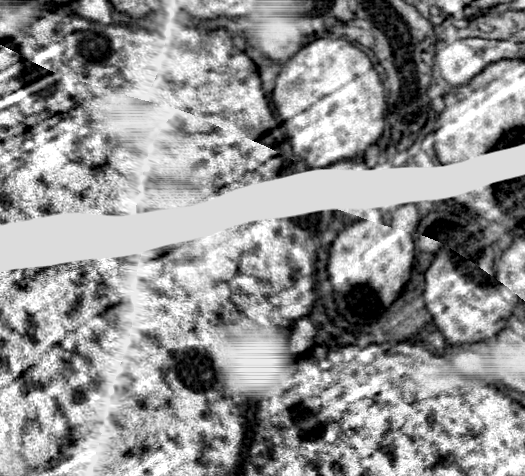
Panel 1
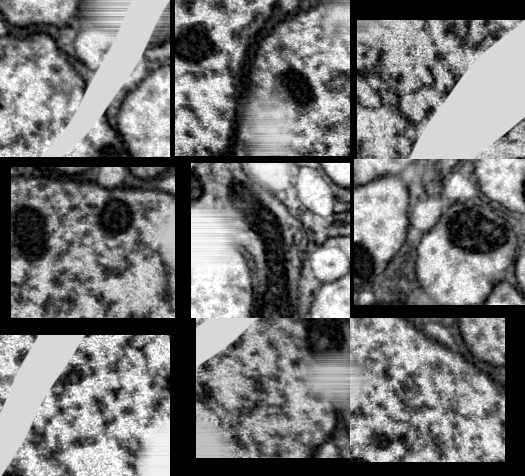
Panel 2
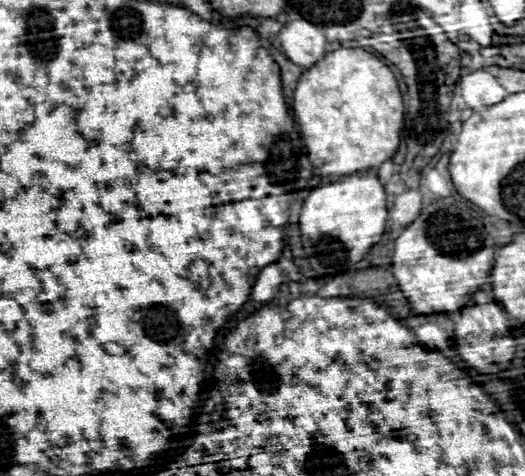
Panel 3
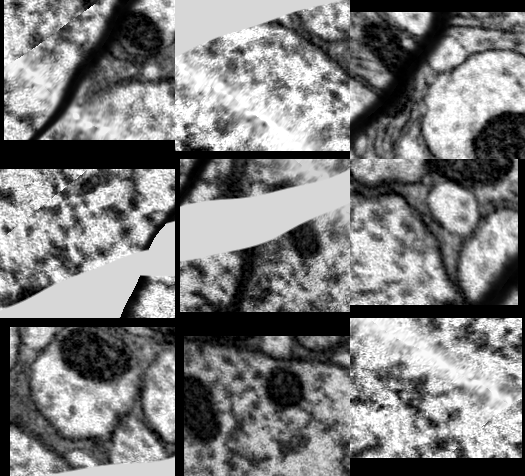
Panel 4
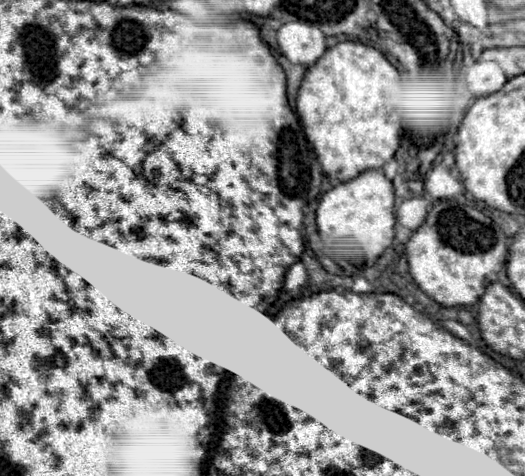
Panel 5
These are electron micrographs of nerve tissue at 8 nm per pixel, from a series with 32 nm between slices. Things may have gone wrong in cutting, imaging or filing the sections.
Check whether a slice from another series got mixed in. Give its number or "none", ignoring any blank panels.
none

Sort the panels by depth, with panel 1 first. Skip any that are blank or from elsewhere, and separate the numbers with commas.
1, 3, 4, 2, 5

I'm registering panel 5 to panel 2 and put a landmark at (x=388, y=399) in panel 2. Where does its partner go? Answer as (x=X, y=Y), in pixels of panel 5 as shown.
(x=400, y=384)

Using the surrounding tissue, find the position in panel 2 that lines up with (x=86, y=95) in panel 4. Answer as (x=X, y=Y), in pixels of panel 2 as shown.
(x=295, y=11)

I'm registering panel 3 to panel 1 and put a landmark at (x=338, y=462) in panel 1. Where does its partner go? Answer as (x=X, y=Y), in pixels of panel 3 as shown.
(x=290, y=417)

